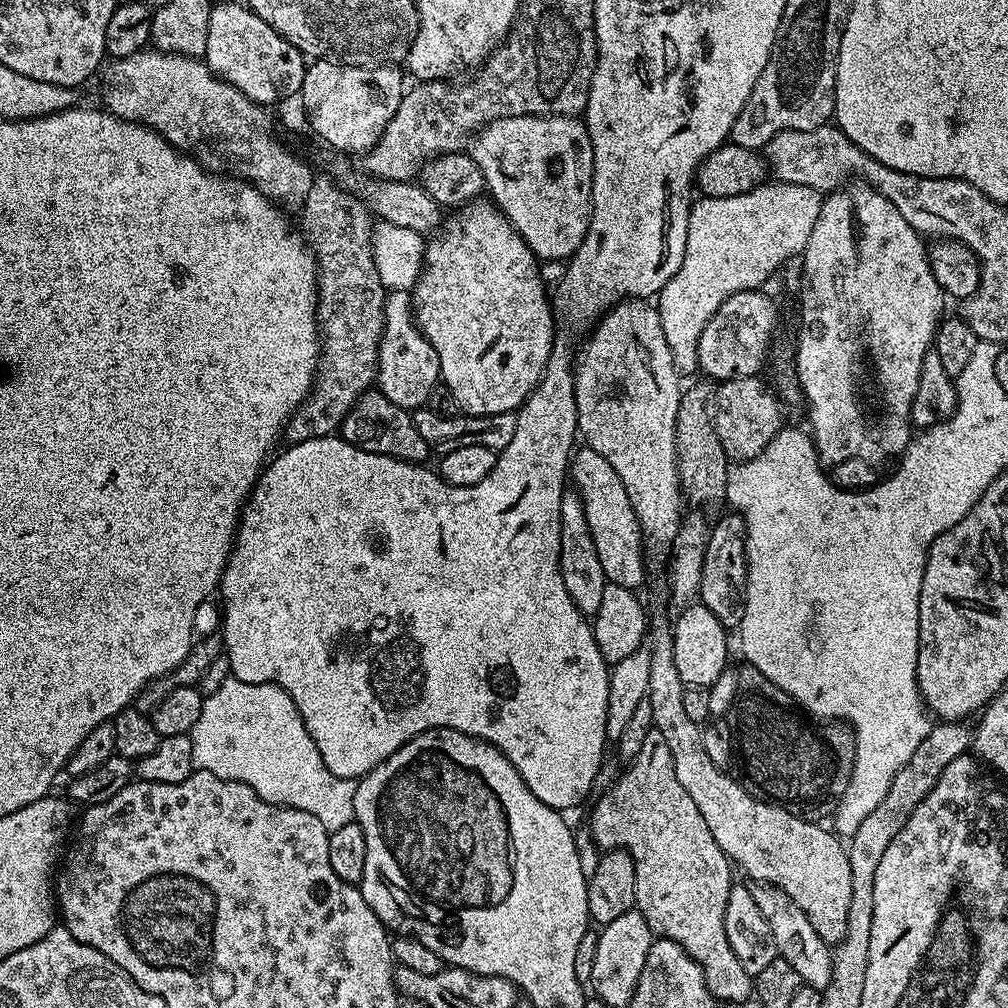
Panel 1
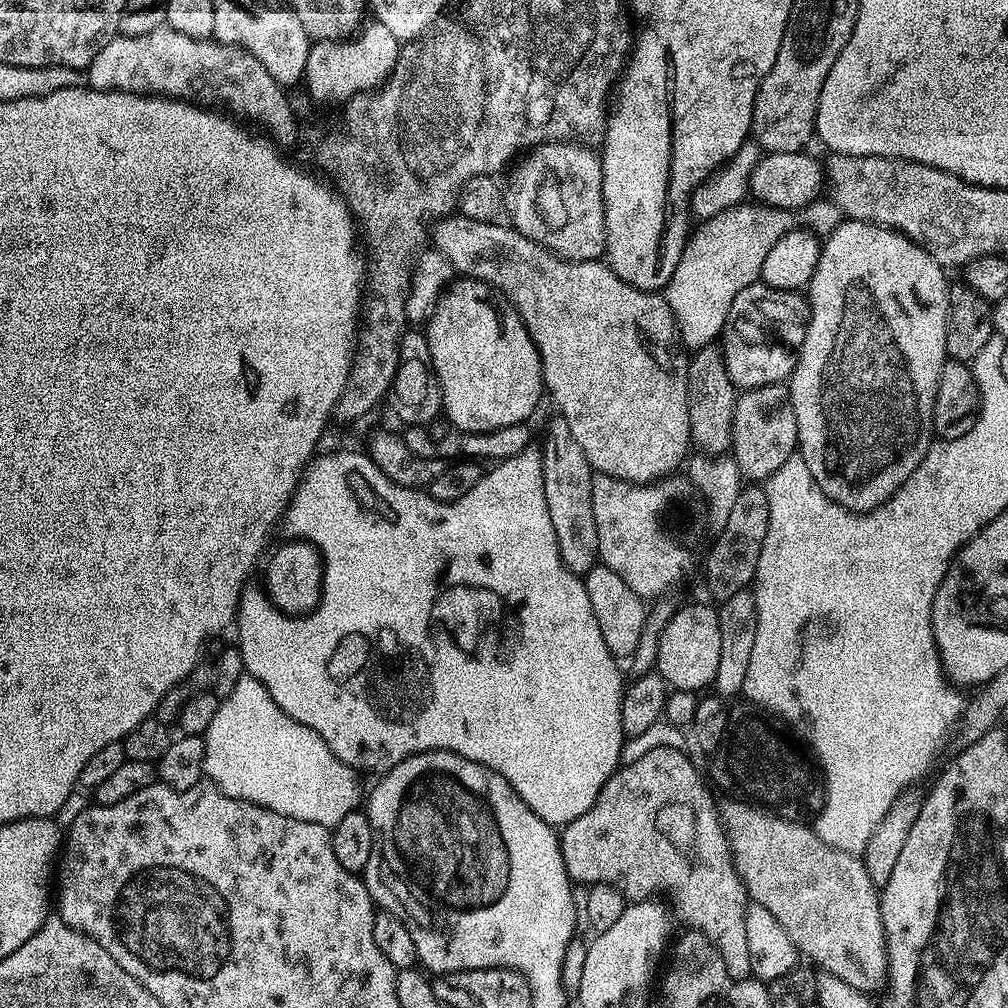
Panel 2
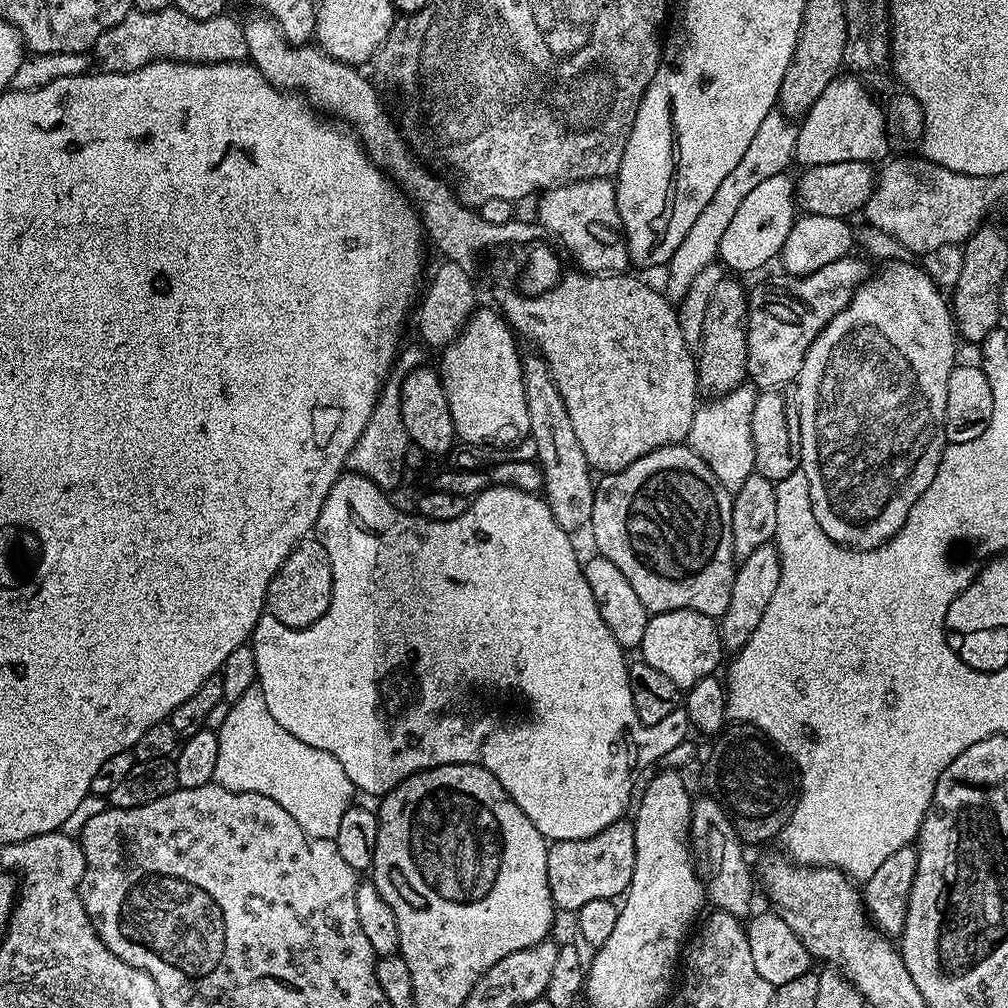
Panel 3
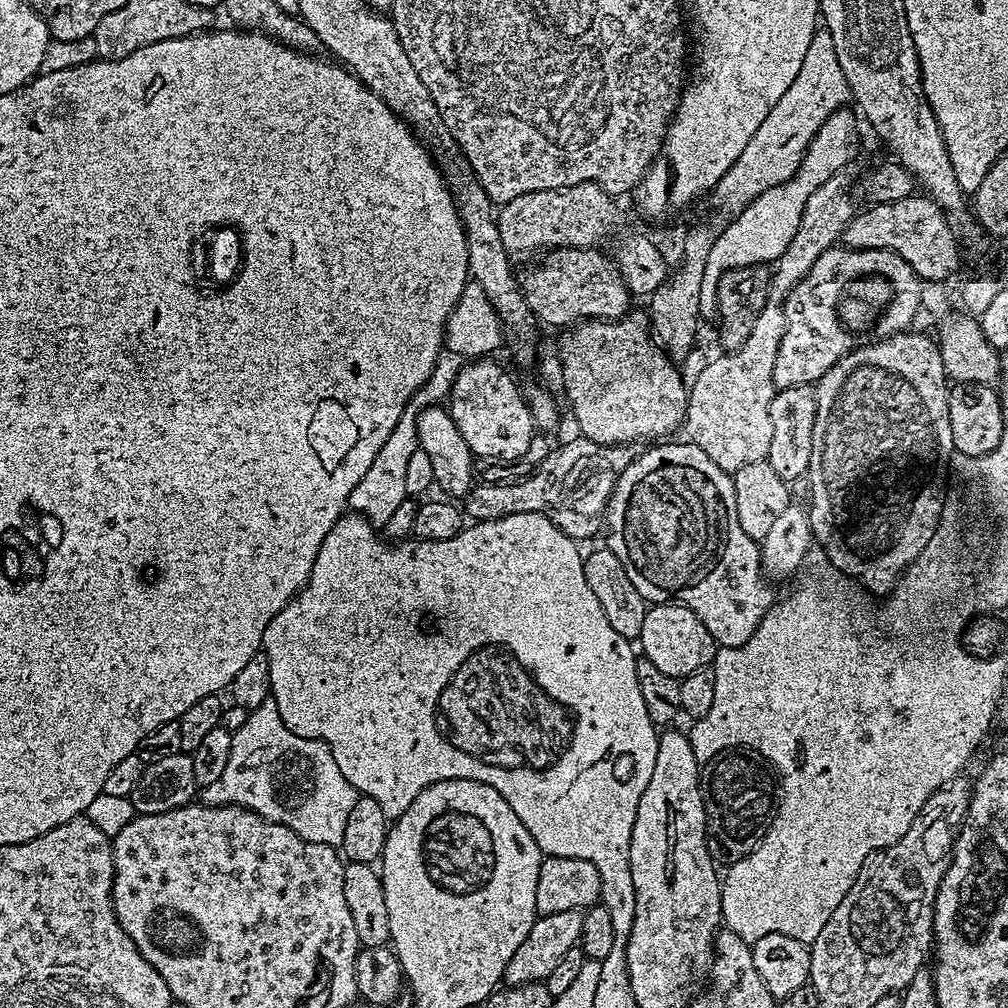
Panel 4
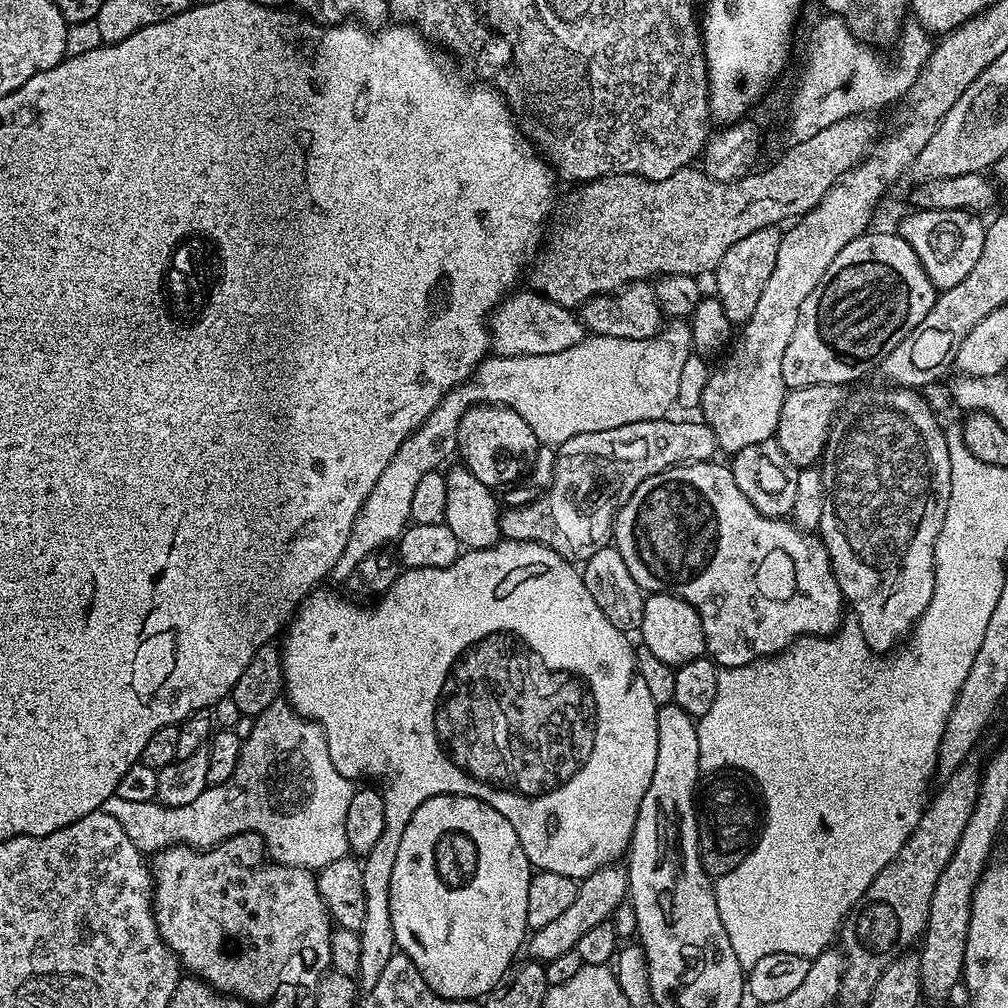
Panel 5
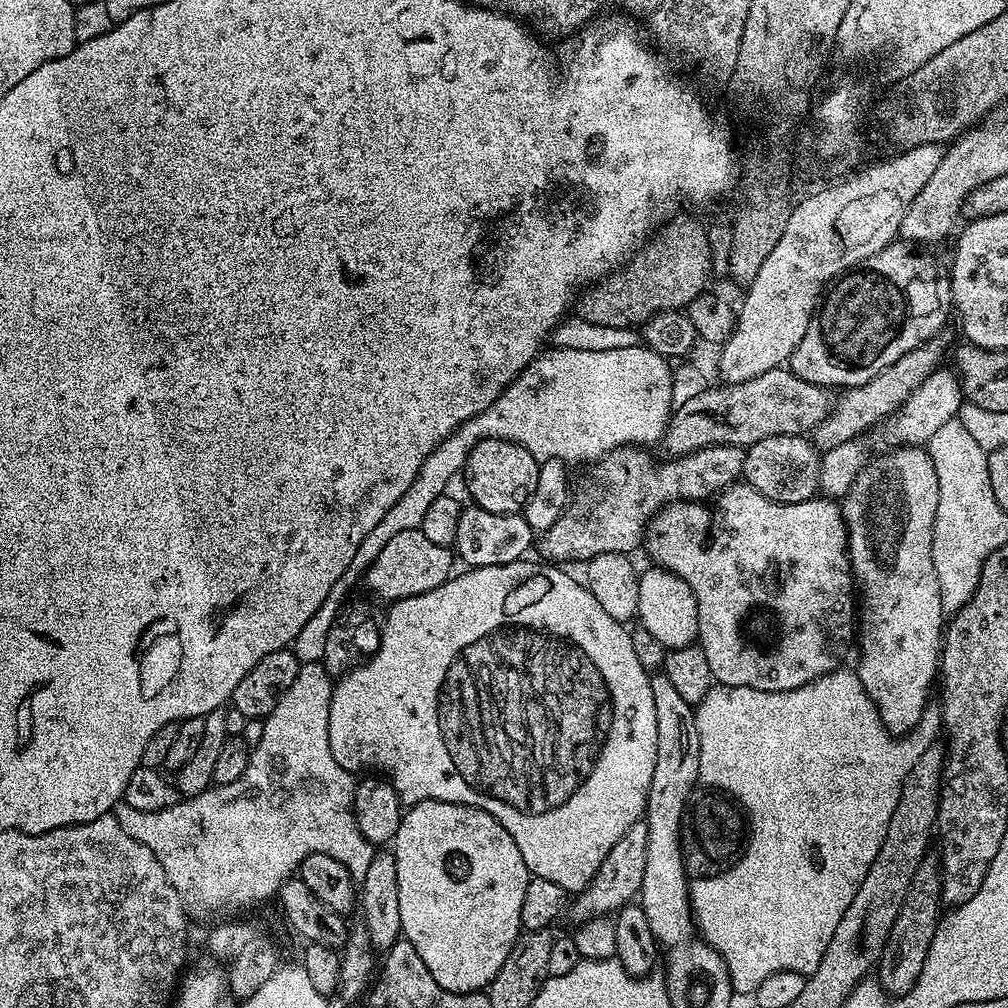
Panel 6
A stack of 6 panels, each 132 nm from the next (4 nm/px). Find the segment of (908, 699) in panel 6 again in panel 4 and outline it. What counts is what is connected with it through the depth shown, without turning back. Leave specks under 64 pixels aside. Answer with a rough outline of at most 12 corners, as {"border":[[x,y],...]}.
{"border":[[940,345],[852,349],[814,385],[817,545],[887,594],[954,460]]}

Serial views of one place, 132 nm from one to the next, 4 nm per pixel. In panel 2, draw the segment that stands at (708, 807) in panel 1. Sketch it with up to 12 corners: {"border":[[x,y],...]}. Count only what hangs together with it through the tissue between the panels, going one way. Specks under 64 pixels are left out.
{"border":[[747,800],[718,808],[749,901],[859,992],[888,978],[863,859]]}

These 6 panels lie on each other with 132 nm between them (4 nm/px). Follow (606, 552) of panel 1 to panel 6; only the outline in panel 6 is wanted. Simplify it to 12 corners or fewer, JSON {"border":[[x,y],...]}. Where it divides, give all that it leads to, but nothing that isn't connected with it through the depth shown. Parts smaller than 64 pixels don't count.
{"border":[[746,482],[664,505],[648,556],[694,590],[712,679],[841,667],[841,505]]}

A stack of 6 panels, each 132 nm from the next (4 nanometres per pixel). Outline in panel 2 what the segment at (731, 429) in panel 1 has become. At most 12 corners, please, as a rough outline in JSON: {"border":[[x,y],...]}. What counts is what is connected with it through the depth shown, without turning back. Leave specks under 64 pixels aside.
{"border":[[784,384],[736,397],[731,455],[764,482],[797,451]]}

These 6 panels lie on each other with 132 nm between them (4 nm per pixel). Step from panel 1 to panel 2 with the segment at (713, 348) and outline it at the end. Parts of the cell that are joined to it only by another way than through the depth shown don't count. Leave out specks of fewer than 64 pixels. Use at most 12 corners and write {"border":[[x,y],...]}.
{"border":[[763,282],[718,340],[737,390],[791,377],[809,311]]}

